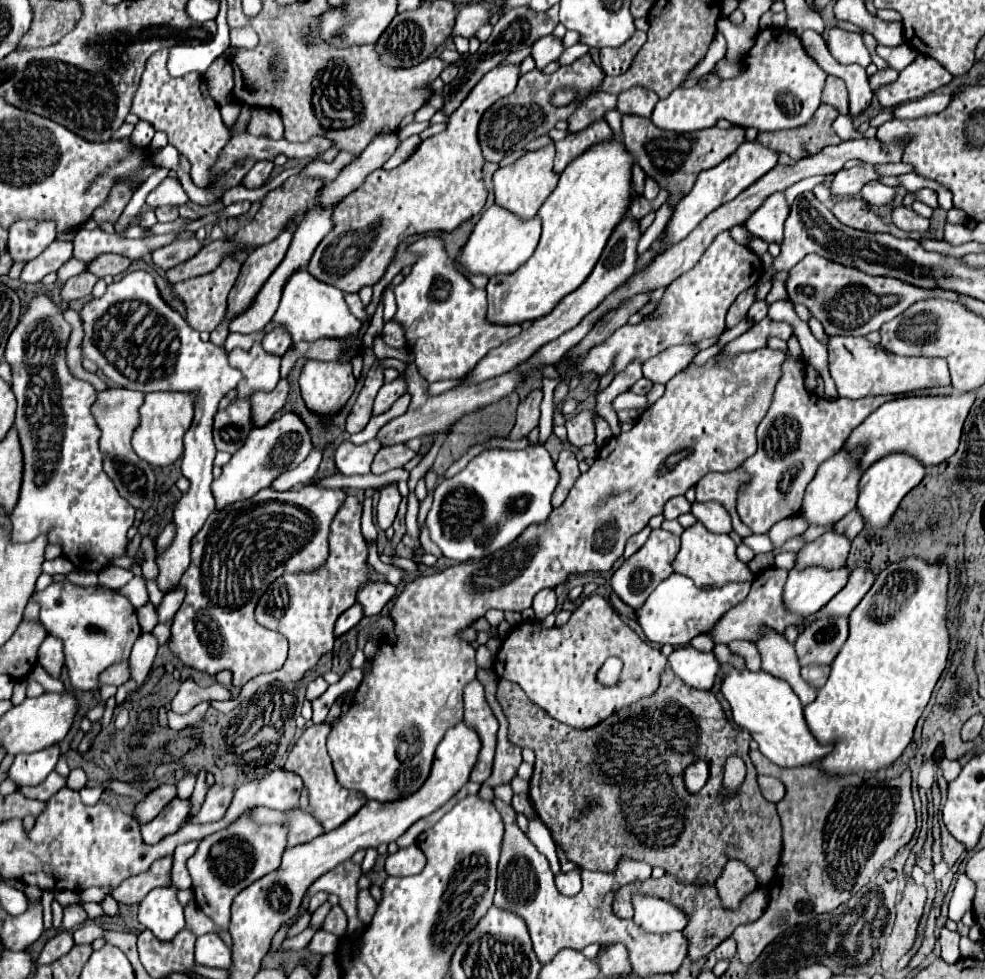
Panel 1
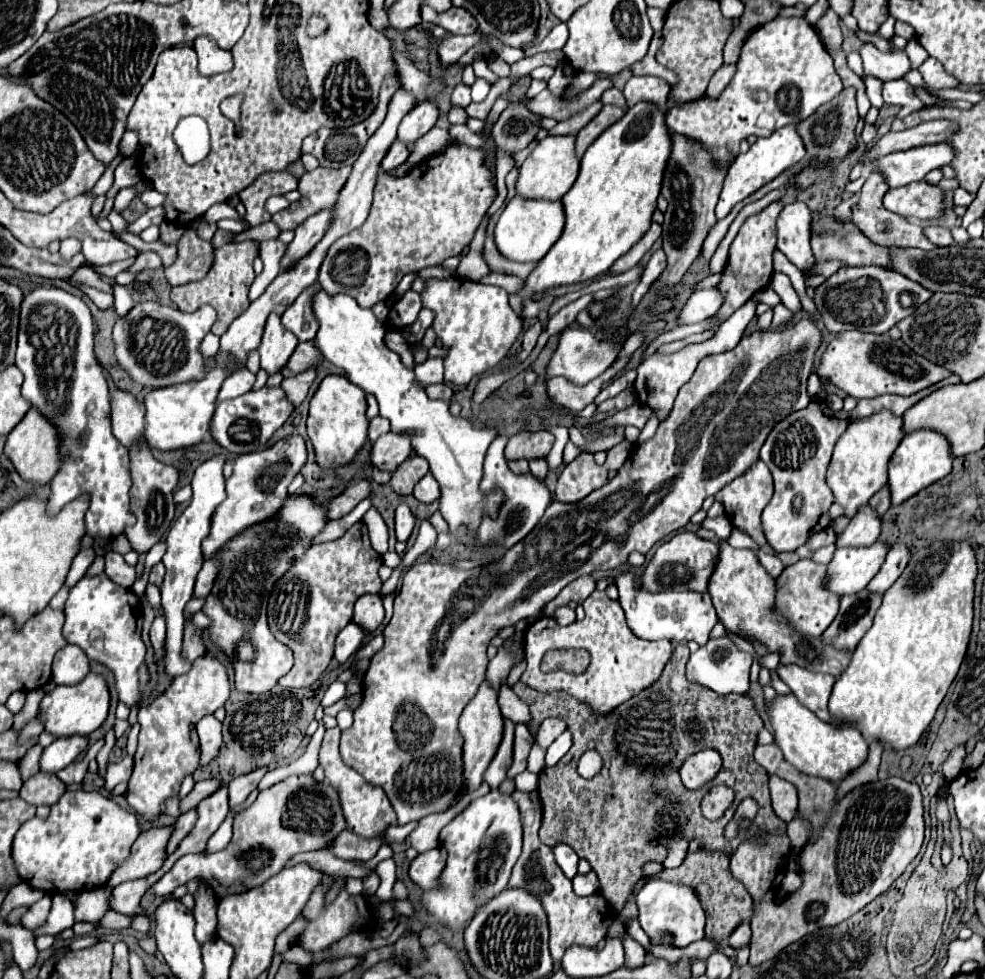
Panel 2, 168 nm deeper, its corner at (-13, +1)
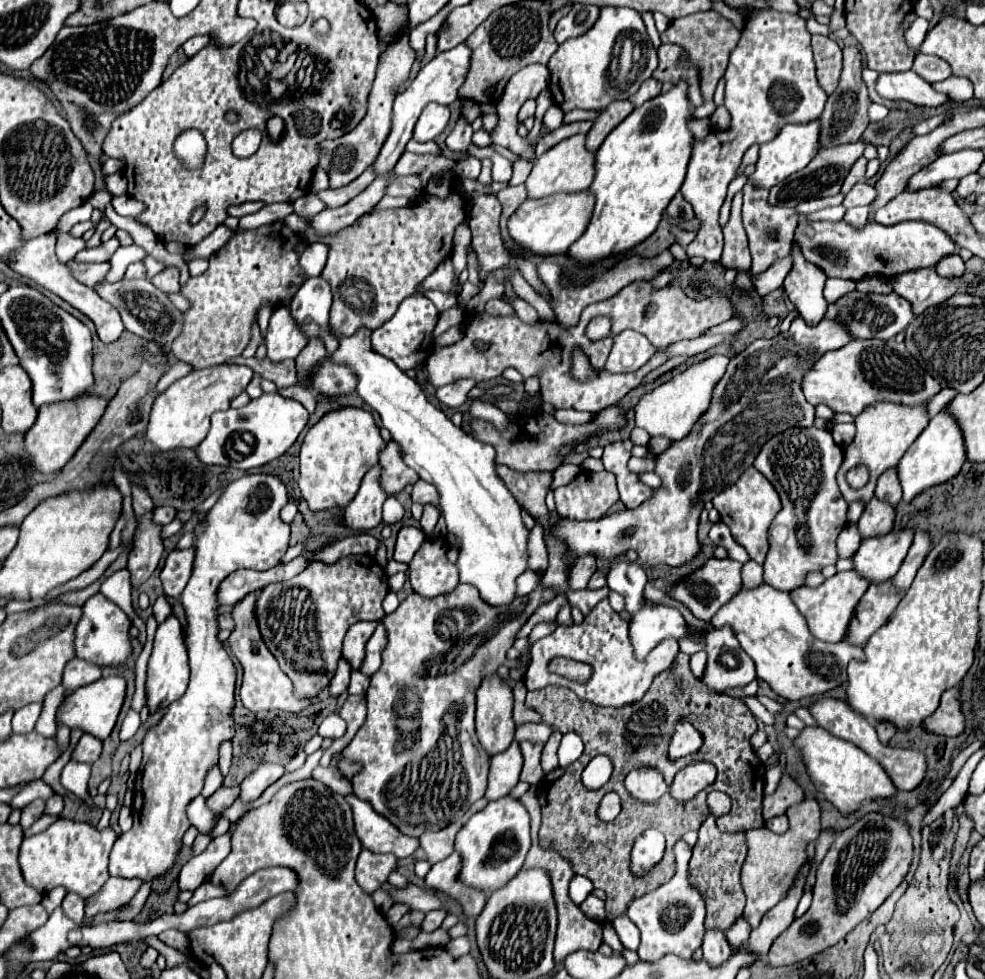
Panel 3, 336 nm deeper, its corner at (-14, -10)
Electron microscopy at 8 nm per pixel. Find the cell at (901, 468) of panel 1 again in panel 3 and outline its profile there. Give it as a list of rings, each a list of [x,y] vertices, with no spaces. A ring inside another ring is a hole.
[[[941,410],[937,416],[929,420],[929,426],[923,430],[923,434],[911,444],[911,450],[901,458],[899,462],[899,480],[903,486],[903,502],[911,502],[915,494],[927,490],[927,486],[937,486],[959,474],[963,462],[967,460],[965,444],[963,444],[963,432],[955,418],[947,414],[947,410]]]

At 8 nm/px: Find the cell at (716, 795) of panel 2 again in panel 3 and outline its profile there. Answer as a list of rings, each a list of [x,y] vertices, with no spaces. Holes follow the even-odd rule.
[[[720,791],[710,792],[707,803],[710,807],[709,818],[699,828],[699,840],[693,846],[693,858],[689,864],[689,874],[691,874],[689,880],[703,894],[707,902],[705,928],[717,928],[725,932],[735,922],[735,918],[743,914],[743,908],[745,908],[745,894],[741,888],[739,874],[747,856],[747,838],[745,838],[745,832],[723,834],[717,830],[717,818],[730,810],[730,798],[727,794]]]

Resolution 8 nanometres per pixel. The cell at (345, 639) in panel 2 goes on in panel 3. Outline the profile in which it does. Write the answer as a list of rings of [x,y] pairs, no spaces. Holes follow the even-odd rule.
[[[339,660],[337,674],[335,674],[335,678],[331,680],[331,684],[329,684],[329,694],[331,694],[333,698],[339,698],[339,696],[347,690],[347,686],[349,686],[349,674],[351,674],[351,666],[347,666],[347,662]]]

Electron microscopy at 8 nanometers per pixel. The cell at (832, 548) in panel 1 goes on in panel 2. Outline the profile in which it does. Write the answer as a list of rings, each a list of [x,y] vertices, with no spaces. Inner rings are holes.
[[[858,511],[848,523],[848,527],[838,535],[836,547],[870,547],[880,535],[880,517],[874,511]]]

